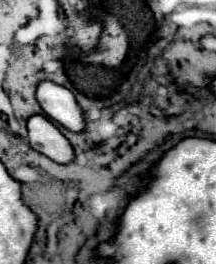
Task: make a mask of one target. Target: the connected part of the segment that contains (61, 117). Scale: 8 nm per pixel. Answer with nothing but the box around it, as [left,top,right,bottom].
[37,80,87,132]

